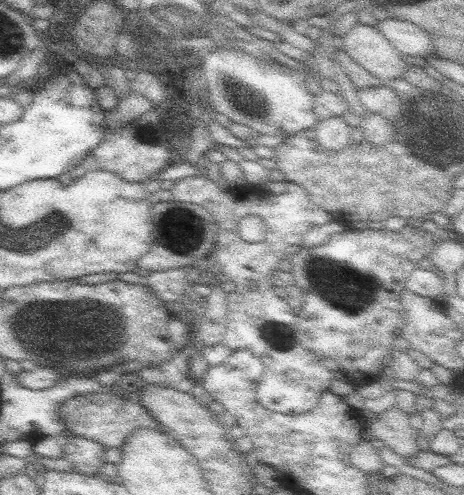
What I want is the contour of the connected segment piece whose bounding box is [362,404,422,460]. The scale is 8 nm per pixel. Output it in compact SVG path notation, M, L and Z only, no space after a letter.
M389 404L388 410L371 417L372 424L367 423L362 439L382 440L388 448L403 458L416 458L421 452L416 434L418 426L410 422L409 414Z

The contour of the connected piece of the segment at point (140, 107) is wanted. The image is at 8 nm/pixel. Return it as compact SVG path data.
M130 91L117 105L106 112L106 126L104 128L118 131L126 127L130 121L142 116L152 108L152 102L142 93Z

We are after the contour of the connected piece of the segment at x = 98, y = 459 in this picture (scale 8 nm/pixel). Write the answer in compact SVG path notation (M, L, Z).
M73 438L63 441L63 449L66 454L68 467L80 474L98 475L100 466L106 464L106 448L96 440L88 438Z

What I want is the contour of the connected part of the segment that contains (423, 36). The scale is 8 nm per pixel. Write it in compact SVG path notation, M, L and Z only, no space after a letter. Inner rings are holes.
M388 16L379 19L376 27L404 56L425 58L435 54L436 47L434 47L434 41L430 38L430 34L422 27L408 22L408 20L398 20ZM380 20L384 20L384 22L380 22Z

